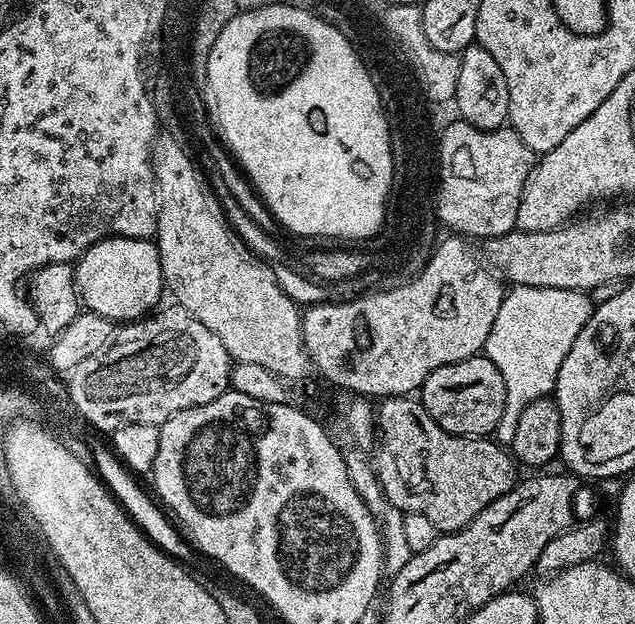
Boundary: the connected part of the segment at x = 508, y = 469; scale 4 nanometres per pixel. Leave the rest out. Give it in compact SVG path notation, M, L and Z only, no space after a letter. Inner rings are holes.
M407 395L384 397L378 402L377 448L373 453L373 464L379 474L379 482L388 506L399 509L403 514L425 515L433 522L433 527L439 529L440 534L464 529L482 509L489 507L489 503L501 499L501 495L508 493L517 484L516 462L512 454L498 441L487 437L454 437L453 434L446 433L427 414L422 400L412 399Z

